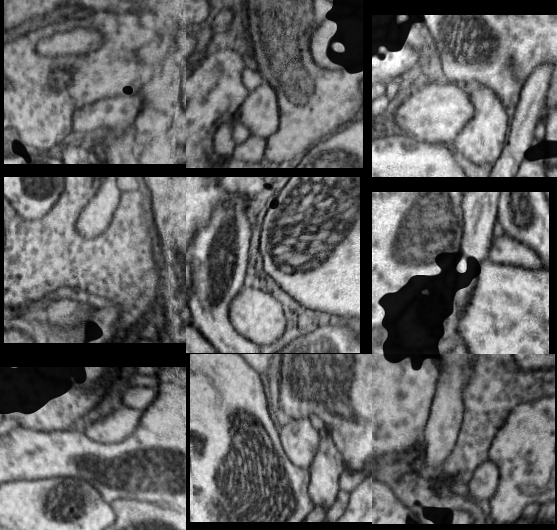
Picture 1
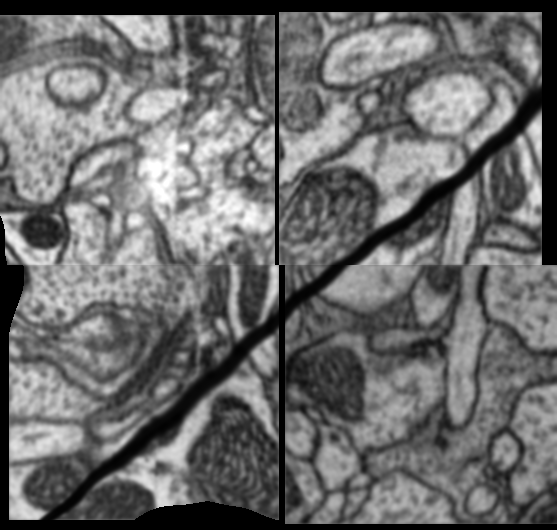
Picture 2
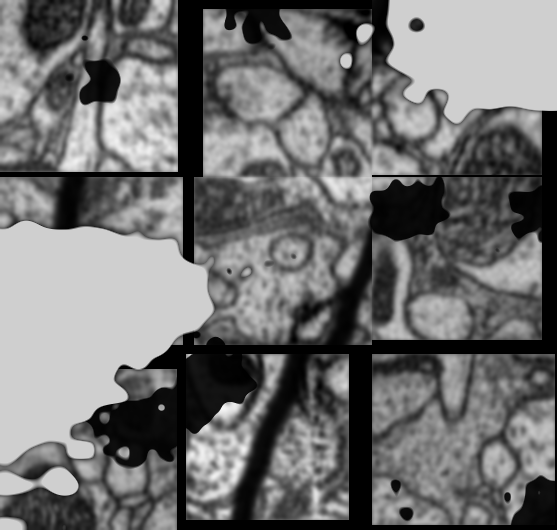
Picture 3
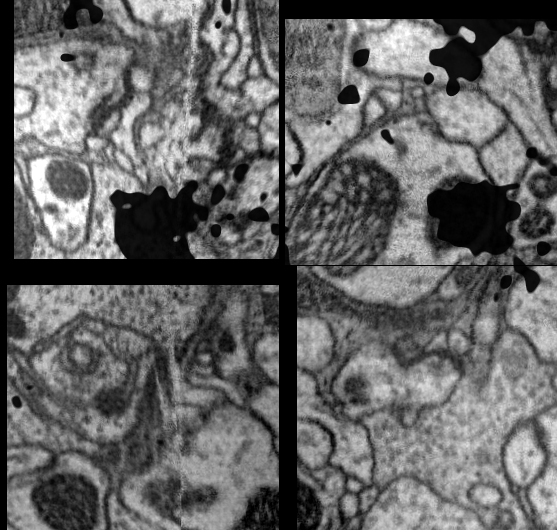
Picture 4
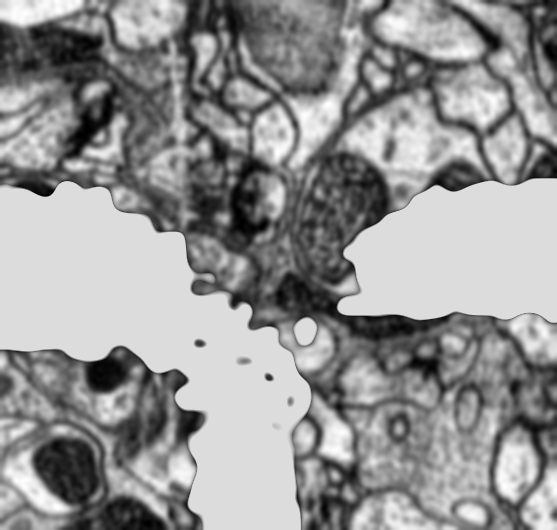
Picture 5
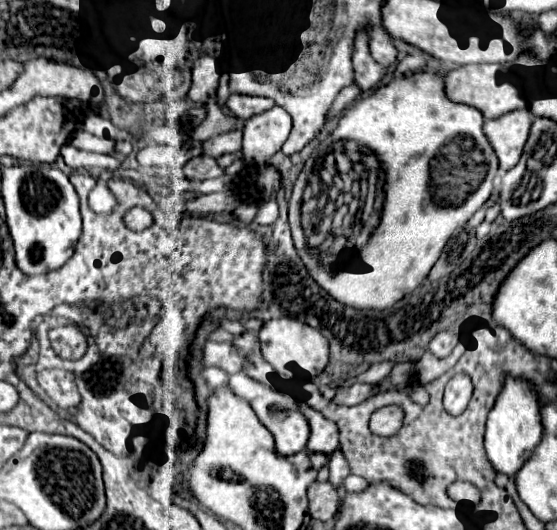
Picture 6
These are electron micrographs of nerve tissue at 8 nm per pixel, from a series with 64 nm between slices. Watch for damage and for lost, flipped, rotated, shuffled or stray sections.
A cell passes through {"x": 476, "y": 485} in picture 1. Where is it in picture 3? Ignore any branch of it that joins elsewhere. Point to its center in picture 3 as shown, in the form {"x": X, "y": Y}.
{"x": 498, "y": 467}

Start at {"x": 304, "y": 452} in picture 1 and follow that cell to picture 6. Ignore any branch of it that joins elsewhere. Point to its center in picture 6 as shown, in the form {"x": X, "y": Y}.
{"x": 291, "y": 434}

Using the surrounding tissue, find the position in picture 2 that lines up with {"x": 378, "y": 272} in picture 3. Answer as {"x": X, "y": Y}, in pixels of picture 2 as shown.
{"x": 248, "y": 279}

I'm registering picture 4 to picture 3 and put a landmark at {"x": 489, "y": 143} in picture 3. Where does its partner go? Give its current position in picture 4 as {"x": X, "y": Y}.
{"x": 345, "y": 169}

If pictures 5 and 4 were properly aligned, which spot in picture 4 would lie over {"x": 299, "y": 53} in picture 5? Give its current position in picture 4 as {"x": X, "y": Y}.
{"x": 308, "y": 81}

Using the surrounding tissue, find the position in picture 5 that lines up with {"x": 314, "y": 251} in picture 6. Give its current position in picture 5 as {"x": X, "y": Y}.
{"x": 316, "y": 262}

